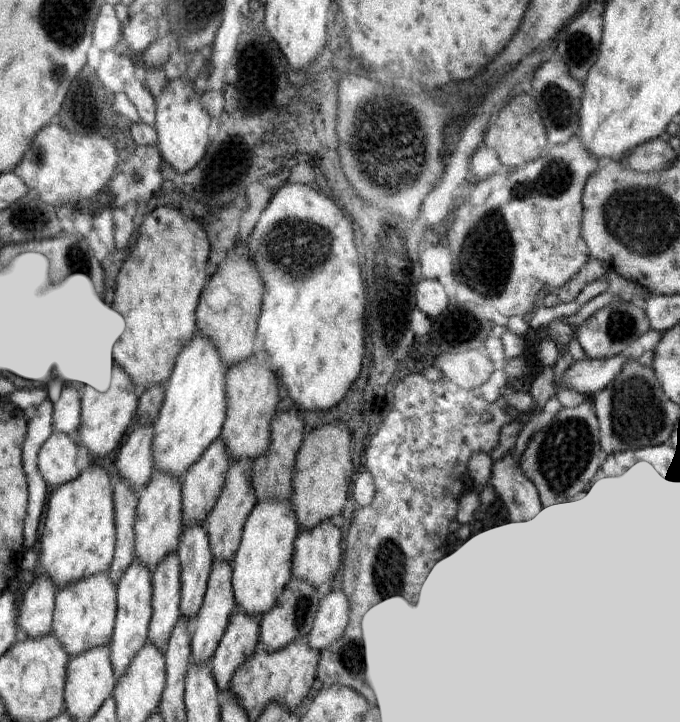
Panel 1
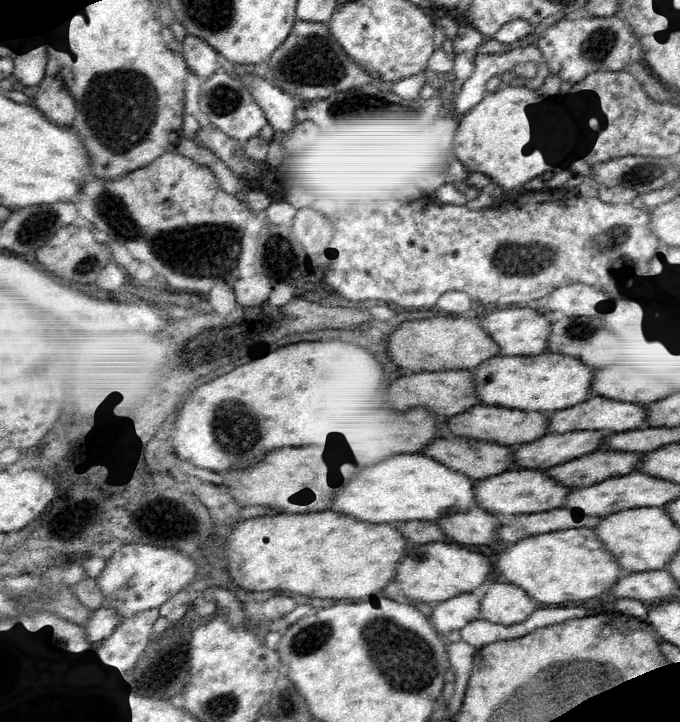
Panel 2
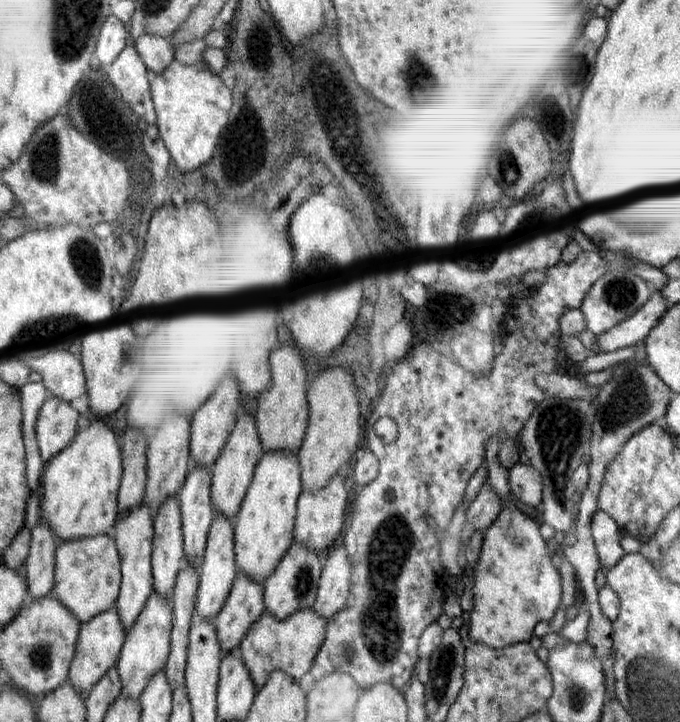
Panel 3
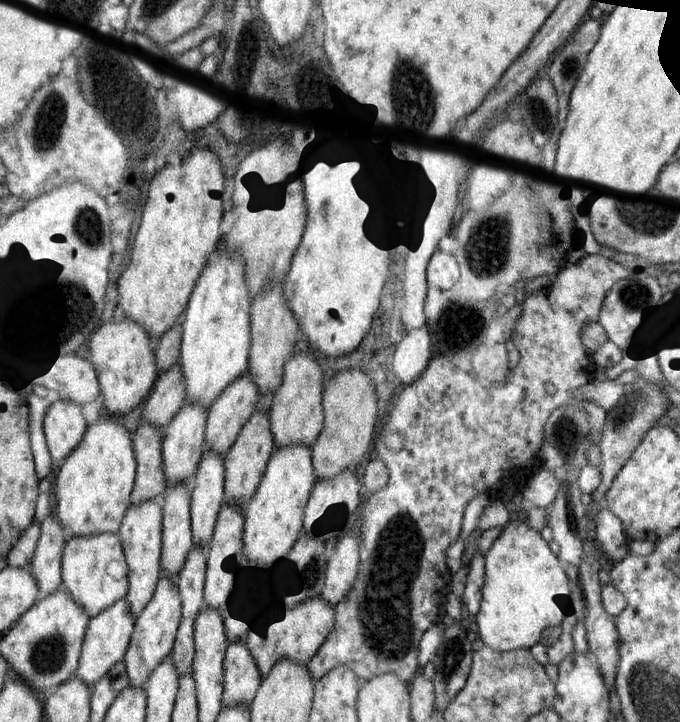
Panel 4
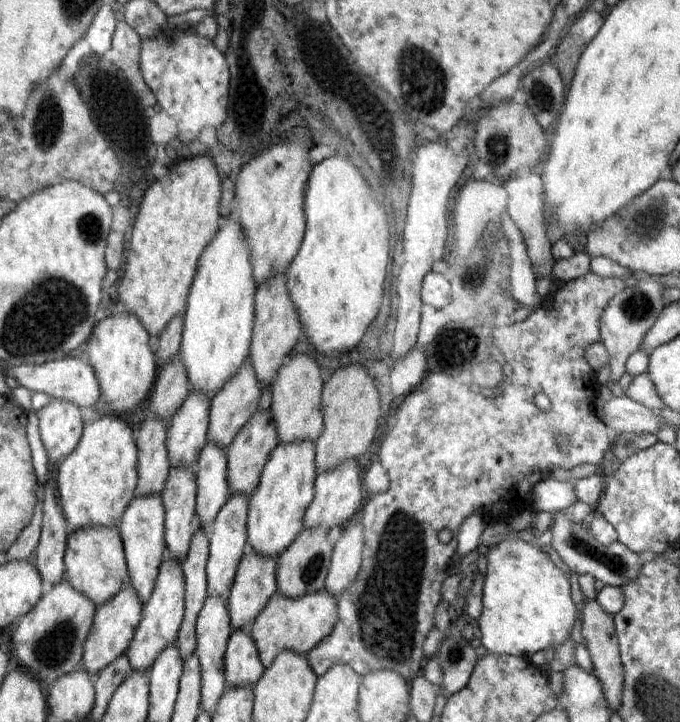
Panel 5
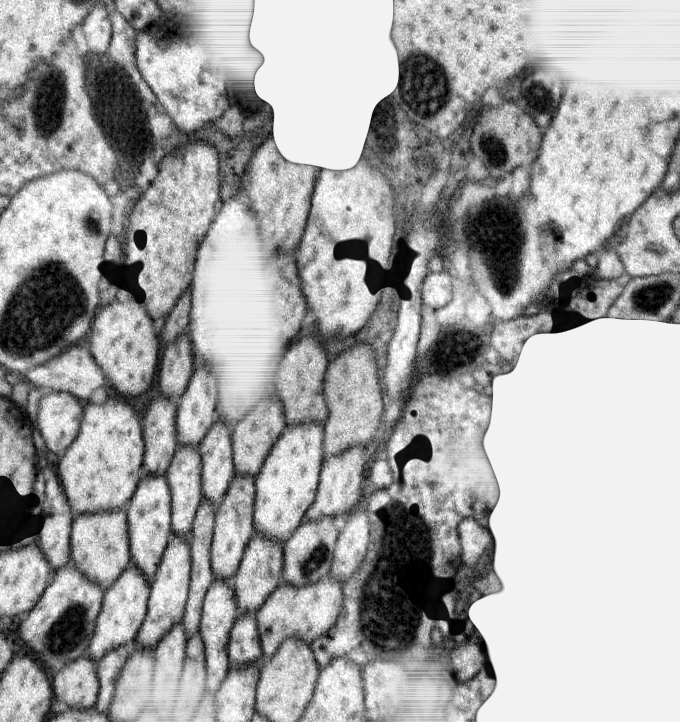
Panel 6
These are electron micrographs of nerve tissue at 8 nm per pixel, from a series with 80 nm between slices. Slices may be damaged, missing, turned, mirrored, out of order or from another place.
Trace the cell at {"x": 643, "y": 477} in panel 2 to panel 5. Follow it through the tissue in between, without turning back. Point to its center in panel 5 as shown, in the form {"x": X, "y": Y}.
{"x": 143, "y": 527}

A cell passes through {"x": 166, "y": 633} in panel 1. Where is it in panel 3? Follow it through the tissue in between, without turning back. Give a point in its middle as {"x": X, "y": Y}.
{"x": 168, "y": 547}

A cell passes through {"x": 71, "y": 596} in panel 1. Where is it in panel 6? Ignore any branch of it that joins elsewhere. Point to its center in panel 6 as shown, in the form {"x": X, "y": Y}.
{"x": 101, "y": 548}

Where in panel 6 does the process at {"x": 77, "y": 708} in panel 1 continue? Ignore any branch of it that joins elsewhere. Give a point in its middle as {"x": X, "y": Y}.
{"x": 125, "y": 606}

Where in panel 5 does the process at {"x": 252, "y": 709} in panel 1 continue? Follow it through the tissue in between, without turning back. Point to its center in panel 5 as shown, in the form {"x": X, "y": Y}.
{"x": 287, "y": 625}

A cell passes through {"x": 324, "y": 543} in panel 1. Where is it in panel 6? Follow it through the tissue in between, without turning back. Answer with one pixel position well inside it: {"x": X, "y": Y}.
{"x": 341, "y": 482}

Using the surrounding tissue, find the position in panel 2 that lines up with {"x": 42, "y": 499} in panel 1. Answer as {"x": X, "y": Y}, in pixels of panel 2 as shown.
{"x": 554, "y": 610}

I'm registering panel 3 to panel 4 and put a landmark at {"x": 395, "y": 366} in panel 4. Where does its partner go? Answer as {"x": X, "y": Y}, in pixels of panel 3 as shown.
{"x": 385, "y": 352}

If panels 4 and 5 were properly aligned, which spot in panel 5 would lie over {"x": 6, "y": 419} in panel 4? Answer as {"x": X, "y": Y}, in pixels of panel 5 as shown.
{"x": 3, "y": 427}

